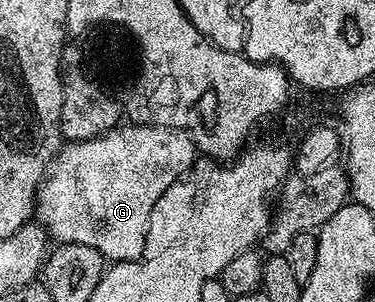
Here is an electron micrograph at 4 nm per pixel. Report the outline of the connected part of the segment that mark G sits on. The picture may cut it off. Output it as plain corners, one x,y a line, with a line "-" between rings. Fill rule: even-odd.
128,122
118,130
112,130
92,140
64,143
56,152
50,169
39,186
33,212
52,241
93,246
93,250
100,252
107,262
138,260
145,250
146,228
149,226
154,203
165,190
179,182
184,174
192,171
196,160
195,143
180,128
160,128
146,122

